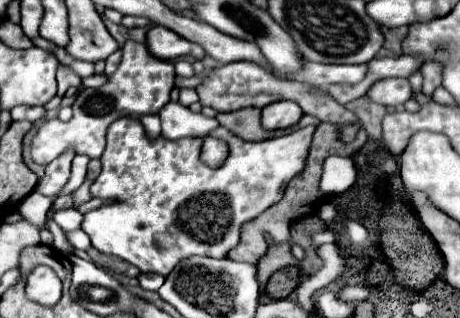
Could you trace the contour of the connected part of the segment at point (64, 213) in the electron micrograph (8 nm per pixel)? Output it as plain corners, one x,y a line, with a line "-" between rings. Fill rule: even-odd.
57,210
57,216
53,216
53,220
63,228
63,230
79,230
81,228
81,220
83,214
81,212
73,212
73,210

